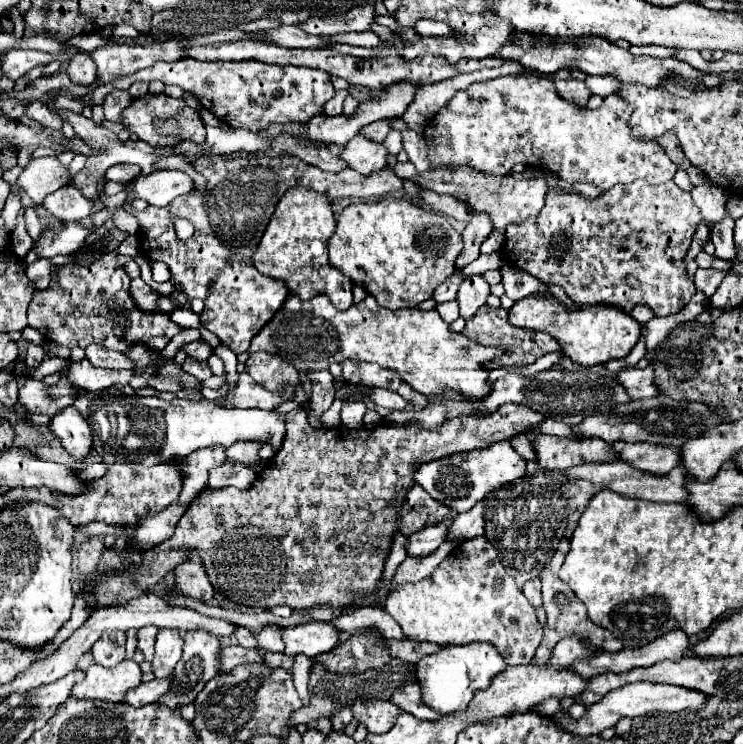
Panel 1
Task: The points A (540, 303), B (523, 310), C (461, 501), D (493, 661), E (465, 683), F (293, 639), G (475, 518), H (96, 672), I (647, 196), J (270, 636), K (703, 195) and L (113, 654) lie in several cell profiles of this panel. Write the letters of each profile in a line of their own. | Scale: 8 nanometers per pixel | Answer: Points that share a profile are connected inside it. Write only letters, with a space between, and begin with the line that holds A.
A B
C
D E
F
G
H
I
J
K
L

